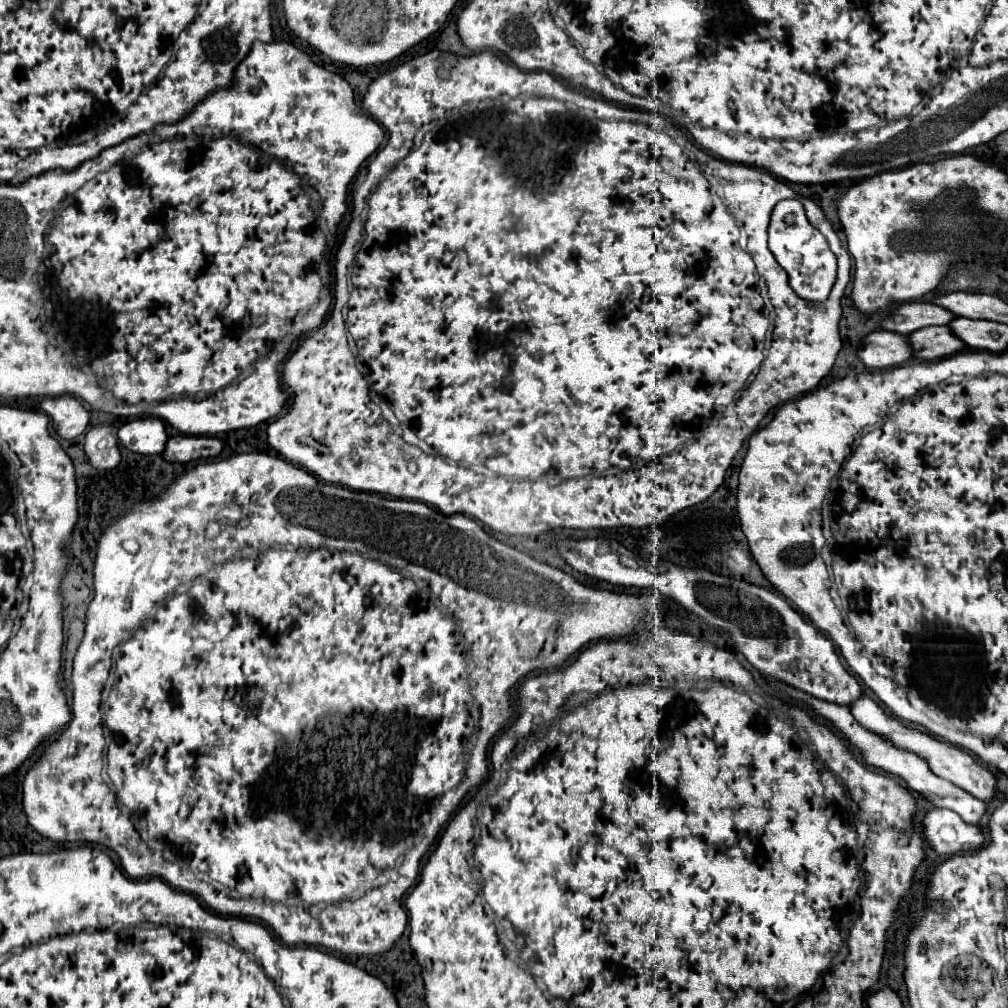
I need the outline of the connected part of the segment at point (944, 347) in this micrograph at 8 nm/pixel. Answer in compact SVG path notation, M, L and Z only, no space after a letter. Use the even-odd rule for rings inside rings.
M948 327L918 329L908 335L908 343L912 347L912 355L924 361L948 357L964 347L964 343Z

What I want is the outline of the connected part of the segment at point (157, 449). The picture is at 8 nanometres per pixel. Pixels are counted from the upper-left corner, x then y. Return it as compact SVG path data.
M144 417L144 419L132 419L126 421L118 429L120 443L140 455L154 455L162 453L168 441L166 425L156 417Z

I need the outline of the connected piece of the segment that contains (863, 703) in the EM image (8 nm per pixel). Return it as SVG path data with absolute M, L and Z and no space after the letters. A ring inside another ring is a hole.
M862 695L862 699L858 699L858 703L850 703L850 711L852 711L854 719L864 729L874 731L874 733L890 739L890 743L896 743L896 747L902 747L906 751L914 751L916 755L920 755L922 759L926 759L926 763L928 763L928 767L930 767L930 771L934 775L940 775L942 779L958 785L960 789L968 791L970 795L974 795L980 801L990 801L994 797L994 791L996 791L996 779L994 779L994 775L986 767L978 765L966 751L962 751L962 749L958 749L958 747L954 747L954 745L950 745L946 741L940 741L940 739L936 739L932 735L920 733L918 729L906 727L896 717L886 715L884 709L878 703L874 703L868 695Z

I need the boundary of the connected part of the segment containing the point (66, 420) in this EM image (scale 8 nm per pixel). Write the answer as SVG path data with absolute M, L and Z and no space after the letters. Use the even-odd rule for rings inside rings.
M72 395L44 399L40 403L40 409L50 417L58 437L62 439L74 439L80 433L84 433L90 419L88 411Z

